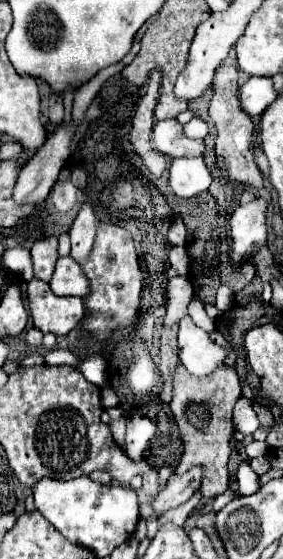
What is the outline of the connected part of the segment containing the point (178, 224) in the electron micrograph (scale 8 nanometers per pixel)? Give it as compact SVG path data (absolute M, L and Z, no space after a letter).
M175 218L171 228L169 228L169 242L175 246L183 246L185 244L185 224L181 218Z

